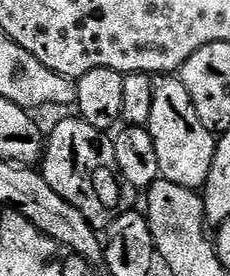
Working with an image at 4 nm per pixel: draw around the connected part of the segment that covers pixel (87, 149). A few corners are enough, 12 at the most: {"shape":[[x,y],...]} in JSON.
{"shape":[[74,115],[48,134],[43,172],[94,223],[134,208],[117,146]]}

